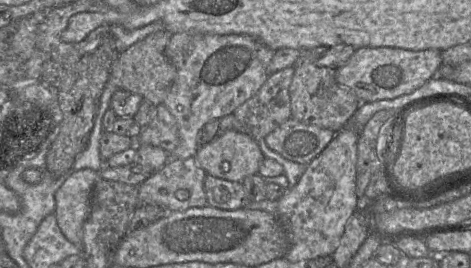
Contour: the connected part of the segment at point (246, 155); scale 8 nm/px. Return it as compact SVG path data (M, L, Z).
M234 130L218 134L209 143L201 145L195 155L197 164L206 174L234 182L242 182L245 177L257 174L264 159L258 143L251 136Z

